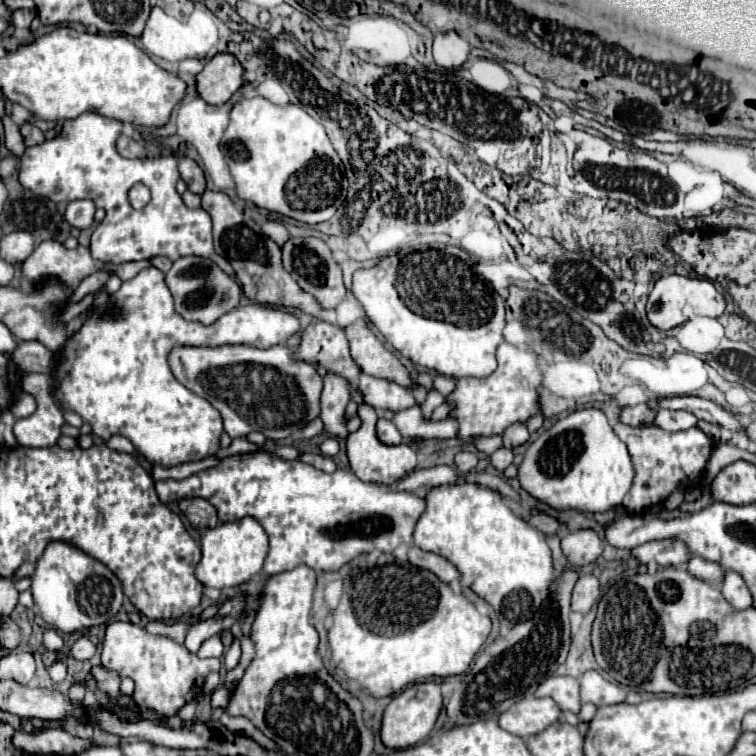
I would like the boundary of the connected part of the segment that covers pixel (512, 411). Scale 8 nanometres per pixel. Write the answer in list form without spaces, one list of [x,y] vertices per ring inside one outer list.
[[[501,343],[497,349],[497,369],[489,377],[463,377],[455,379],[457,389],[449,395],[455,403],[455,411],[451,415],[459,421],[459,439],[469,445],[473,437],[479,435],[503,435],[505,427],[511,423],[525,423],[531,415],[539,413],[537,405],[537,385],[541,381],[541,371],[531,353]]]

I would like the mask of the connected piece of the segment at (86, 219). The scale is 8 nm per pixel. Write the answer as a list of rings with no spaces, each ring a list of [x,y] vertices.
[[[89,199],[71,201],[65,211],[65,219],[77,229],[89,229],[93,225],[93,215],[95,215],[95,203]]]

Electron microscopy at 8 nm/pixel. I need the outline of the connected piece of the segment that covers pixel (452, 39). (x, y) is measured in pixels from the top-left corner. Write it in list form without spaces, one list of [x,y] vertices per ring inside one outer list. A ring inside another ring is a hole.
[[[455,31],[439,33],[433,39],[433,57],[435,63],[445,67],[445,69],[457,69],[461,67],[471,53],[471,45],[459,37]]]

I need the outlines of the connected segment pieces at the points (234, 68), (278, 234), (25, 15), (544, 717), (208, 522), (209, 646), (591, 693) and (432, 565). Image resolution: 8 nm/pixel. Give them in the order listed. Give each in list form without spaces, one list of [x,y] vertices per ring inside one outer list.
[[[231,53],[215,55],[197,75],[199,97],[211,105],[227,103],[245,83],[243,65]]]
[[[267,221],[267,223],[263,225],[263,231],[265,231],[279,247],[283,247],[283,245],[291,239],[291,235],[287,233],[287,229],[285,229],[281,223],[275,223],[275,221]]]
[[[27,9],[13,11],[13,25],[15,27],[29,27],[33,19],[35,19],[35,11],[27,11]]]
[[[531,697],[517,701],[515,705],[511,705],[511,709],[501,713],[499,725],[513,735],[527,737],[541,733],[543,729],[559,721],[561,715],[563,711],[559,709],[559,705],[555,705],[555,701],[551,701],[551,697],[541,697],[541,699]]]
[[[181,499],[179,509],[189,519],[193,529],[217,527],[217,509],[205,499]]]
[[[221,633],[215,637],[209,637],[197,651],[199,657],[221,657],[223,655],[223,643],[221,643]]]
[[[587,671],[579,679],[581,683],[581,701],[583,703],[593,703],[597,707],[601,705],[613,705],[613,703],[623,703],[625,699],[625,689],[619,685],[613,685],[611,681],[603,679],[597,671]]]
[[[415,545],[409,549],[409,563],[415,565],[415,567],[421,567],[421,569],[427,569],[427,571],[435,573],[445,583],[449,583],[453,579],[459,579],[459,571],[447,559],[443,559],[441,555],[423,551],[423,549],[415,547]]]

